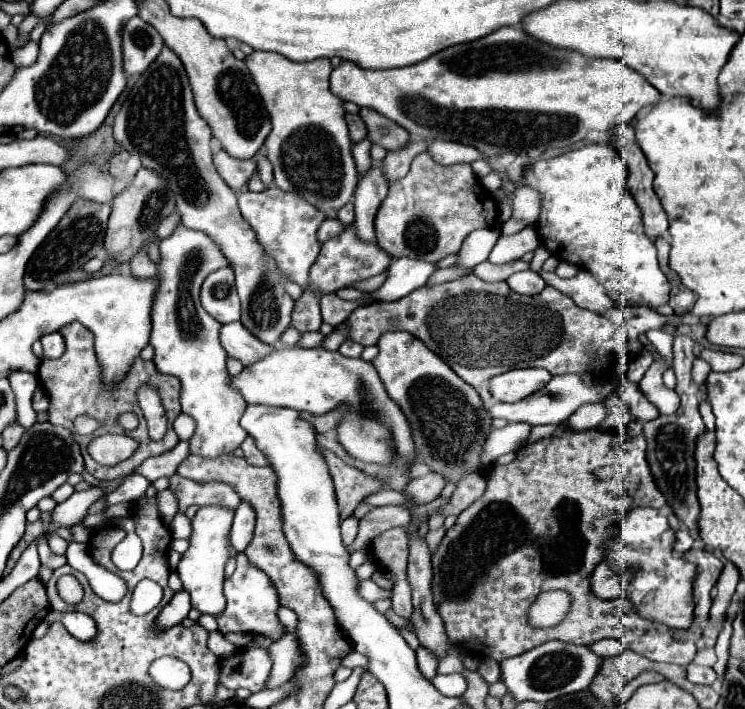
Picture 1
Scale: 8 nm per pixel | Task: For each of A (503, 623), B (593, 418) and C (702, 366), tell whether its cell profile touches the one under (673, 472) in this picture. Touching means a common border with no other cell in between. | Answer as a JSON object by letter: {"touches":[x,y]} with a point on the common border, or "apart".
{"A":{"touches":[656,486]},"B":"apart","C":{"touches":[692,373]}}

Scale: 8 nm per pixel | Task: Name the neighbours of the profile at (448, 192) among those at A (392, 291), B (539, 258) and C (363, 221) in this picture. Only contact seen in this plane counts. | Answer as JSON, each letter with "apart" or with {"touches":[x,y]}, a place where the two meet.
{"A":{"touches":[415,257]},"B":"apart","C":{"touches":[376,213]}}

